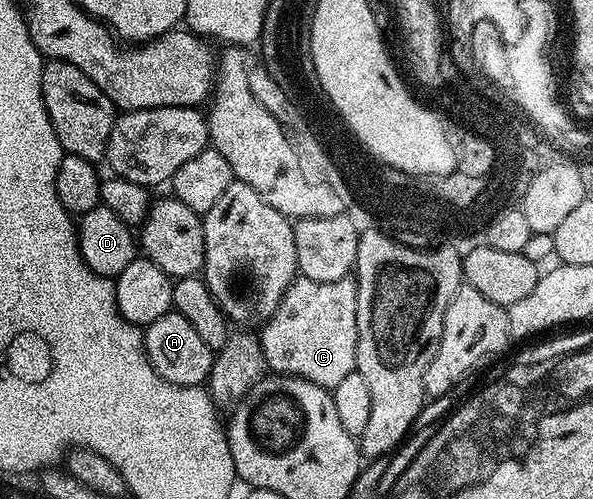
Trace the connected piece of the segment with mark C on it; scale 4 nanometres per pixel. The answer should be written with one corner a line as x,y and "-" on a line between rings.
294,279
285,290
279,309
260,328
259,338
270,372
297,375
315,385
332,389
357,365
357,280

